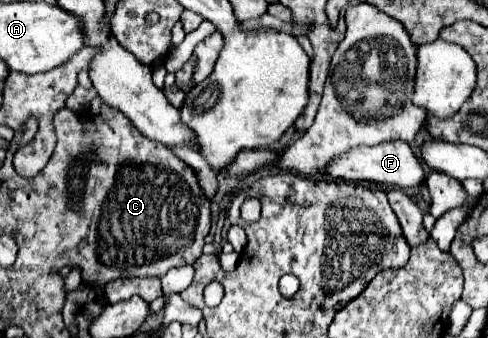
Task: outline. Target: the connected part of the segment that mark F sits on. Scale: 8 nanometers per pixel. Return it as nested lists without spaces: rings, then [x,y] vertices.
[[[387,141],[379,143],[375,147],[355,147],[349,149],[347,153],[331,159],[325,167],[323,173],[333,177],[333,179],[345,179],[345,181],[369,181],[369,183],[379,183],[379,185],[391,185],[391,187],[419,187],[423,183],[423,165],[421,161],[413,155],[411,147],[405,141]]]

